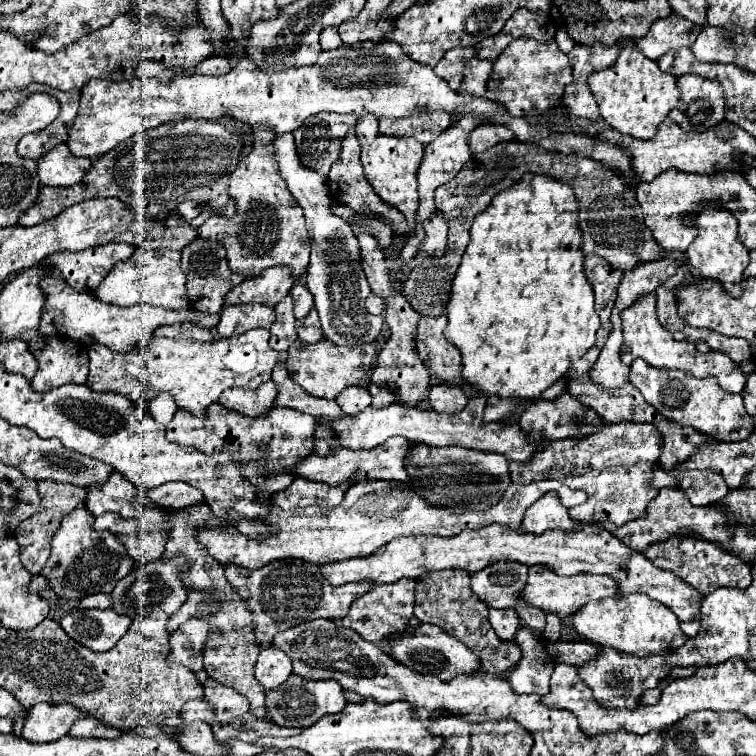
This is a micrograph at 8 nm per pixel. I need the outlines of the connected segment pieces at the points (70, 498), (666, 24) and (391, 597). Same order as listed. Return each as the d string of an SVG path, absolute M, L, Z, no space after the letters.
M39 481L39 497L41 497L41 509L39 513L35 513L35 517L23 521L23 525L19 525L19 529L15 529L15 539L19 543L21 549L21 563L27 567L29 573L37 575L47 557L49 557L49 549L51 549L51 539L55 535L55 531L61 525L61 519L71 513L79 503L85 501L87 489L83 487L75 487L75 485L67 485L67 483L53 483L53 481Z
M671 14L663 21L655 21L645 37L635 39L635 47L649 59L657 61L663 53L667 53L667 49L691 47L702 29L703 25Z
M399 579L397 583L391 583L391 585L371 587L365 595L361 595L353 601L347 617L343 617L343 621L341 621L343 627L357 631L363 639L367 639L371 643L385 641L387 637L391 637L395 633L403 633L413 617L413 601L415 601L413 589L415 589L413 579Z

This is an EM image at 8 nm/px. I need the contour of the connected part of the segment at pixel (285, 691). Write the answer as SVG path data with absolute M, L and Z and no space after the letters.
M291 675L289 681L279 685L279 689L265 691L267 719L271 719L273 723L277 723L281 727L301 727L301 729L311 727L323 715L339 713L345 705L347 705L347 701L343 697L343 687L333 679L313 681L313 679L303 679L299 675Z

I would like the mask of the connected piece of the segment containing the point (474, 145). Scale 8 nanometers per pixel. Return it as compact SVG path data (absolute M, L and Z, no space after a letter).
M481 125L473 129L469 137L469 147L473 153L483 153L501 141L517 141L517 137L505 125Z

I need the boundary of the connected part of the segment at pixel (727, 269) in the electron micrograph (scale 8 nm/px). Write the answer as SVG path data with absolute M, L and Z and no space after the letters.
M703 207L695 219L695 227L699 229L699 235L687 249L687 259L691 267L695 267L703 277L719 281L731 297L739 297L743 269L749 265L749 251L743 249L743 245L739 245L737 241L737 221L733 213L727 209Z

